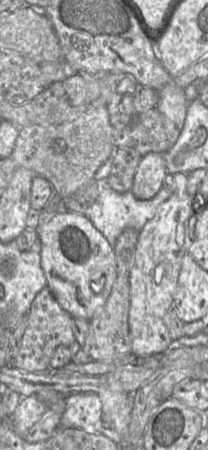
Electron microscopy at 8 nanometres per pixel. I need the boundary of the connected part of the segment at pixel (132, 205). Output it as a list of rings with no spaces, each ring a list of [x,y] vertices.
[[[171,173],[166,174],[163,181],[163,187],[149,200],[141,200],[132,192],[119,193],[109,186],[108,180],[96,180],[96,182],[99,186],[98,198],[95,203],[88,208],[85,215],[108,239],[112,247],[115,244],[117,237],[125,229],[132,228],[140,231],[144,225],[154,217],[157,208],[171,197],[173,193],[172,189],[174,189],[174,177]]]

